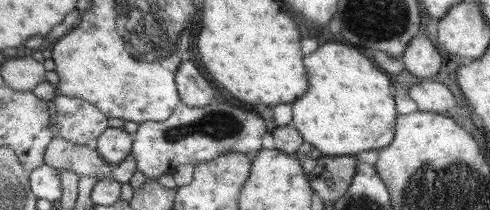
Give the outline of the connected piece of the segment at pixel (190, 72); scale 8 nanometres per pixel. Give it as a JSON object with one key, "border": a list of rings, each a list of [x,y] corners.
{"border":[[[183,62],[183,65],[179,66],[177,85],[181,104],[190,107],[206,107],[215,96],[215,90],[193,62]]]}

